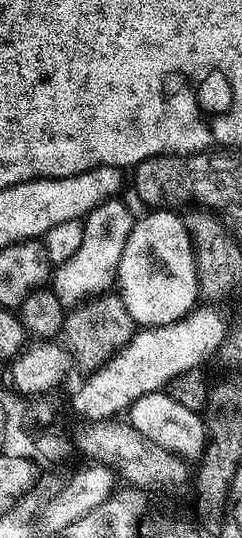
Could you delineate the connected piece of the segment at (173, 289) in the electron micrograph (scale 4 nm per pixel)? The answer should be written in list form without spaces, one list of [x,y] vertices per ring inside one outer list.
[[[155,209],[147,214],[149,215],[144,219],[134,220],[131,232],[125,241],[117,272],[117,294],[136,324],[144,328],[154,328],[169,326],[170,323],[175,323],[190,314],[196,306],[195,297],[201,293],[201,286],[192,276],[194,269],[192,260],[196,257],[196,250],[191,246],[191,237],[182,218],[174,210]]]

